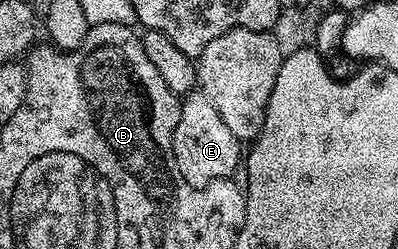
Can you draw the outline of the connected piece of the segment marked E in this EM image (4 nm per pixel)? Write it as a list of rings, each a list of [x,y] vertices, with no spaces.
[[[199,88],[183,95],[178,124],[172,137],[172,155],[178,172],[182,180],[186,180],[186,184],[203,188],[209,186],[211,182],[232,178],[242,162],[240,146],[242,146],[241,139],[236,138],[234,132],[230,132],[230,128],[226,128],[222,116],[218,116],[218,108],[210,104],[208,97]]]

